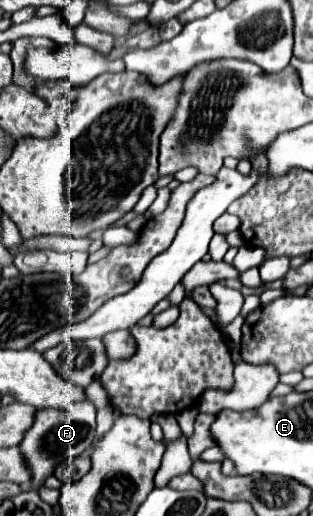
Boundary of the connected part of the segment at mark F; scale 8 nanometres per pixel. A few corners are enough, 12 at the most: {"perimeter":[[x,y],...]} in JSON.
{"perimeter":[[95,407],[41,409],[21,441],[39,489],[95,439]]}

